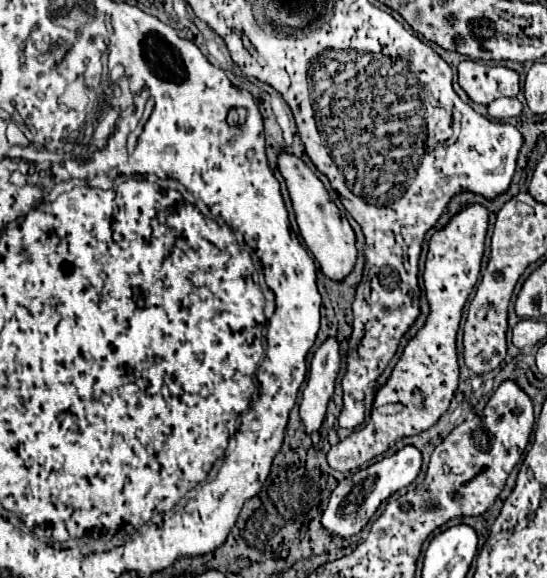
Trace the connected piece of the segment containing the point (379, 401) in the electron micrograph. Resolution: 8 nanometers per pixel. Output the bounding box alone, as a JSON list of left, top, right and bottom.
[329,203,487,471]

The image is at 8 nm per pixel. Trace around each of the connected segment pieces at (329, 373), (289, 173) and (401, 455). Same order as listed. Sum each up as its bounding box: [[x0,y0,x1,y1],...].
[[299,337,339,433],[277,151,357,281],[321,445,421,537]]

